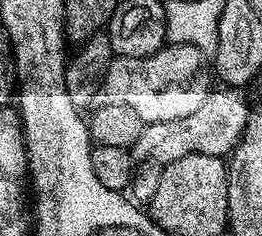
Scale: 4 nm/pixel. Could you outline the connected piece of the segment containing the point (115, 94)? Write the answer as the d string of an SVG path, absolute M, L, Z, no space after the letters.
M167 45L155 55L143 59L115 58L110 68L106 70L104 91L110 94L107 95L109 102L123 103L136 109L136 113L140 113L140 117L146 124L156 121L176 121L176 117L188 117L188 113L193 113L195 109L200 109L200 105L204 105L212 90L210 75L212 79L211 64L199 47Z

